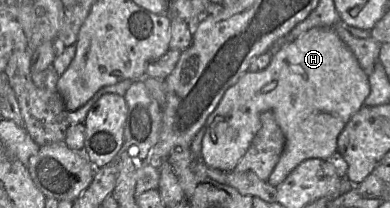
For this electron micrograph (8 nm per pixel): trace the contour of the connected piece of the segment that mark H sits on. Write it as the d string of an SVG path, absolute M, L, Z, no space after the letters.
M332 27L311 28L274 53L267 68L259 72L247 71L225 92L205 123L201 160L208 167L227 173L233 171L262 126L260 115L270 111L286 139L282 155L268 179L268 183L276 187L301 162L311 158L327 160L337 152L340 133L351 117L364 105L369 94L368 75L335 30Z

